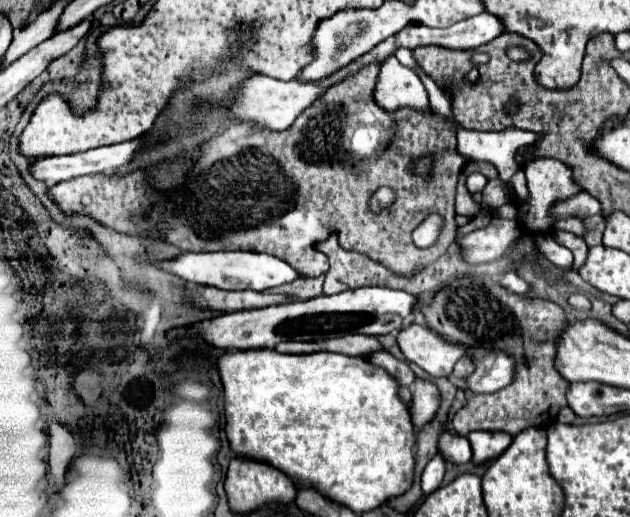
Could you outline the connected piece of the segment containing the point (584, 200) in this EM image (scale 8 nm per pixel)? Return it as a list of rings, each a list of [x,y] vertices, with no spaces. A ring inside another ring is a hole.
[[[579,193],[577,197],[569,199],[569,201],[561,201],[561,205],[555,205],[555,211],[557,217],[569,217],[569,215],[575,215],[575,217],[591,217],[595,213],[601,213],[601,205],[595,197],[591,197],[589,193]]]

